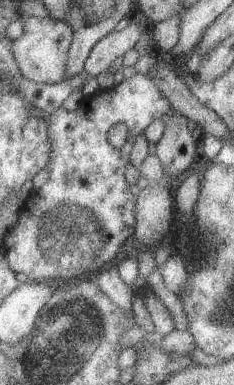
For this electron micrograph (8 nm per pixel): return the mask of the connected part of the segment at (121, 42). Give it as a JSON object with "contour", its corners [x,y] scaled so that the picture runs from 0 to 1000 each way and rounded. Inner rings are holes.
{"contour":[[[547,57],[517,81],[483,81],[453,91],[415,117],[397,119],[380,148],[363,158],[359,190],[397,203],[462,184],[457,169],[504,145],[526,145],[551,127],[585,117],[603,101],[607,75],[581,62]]]}

